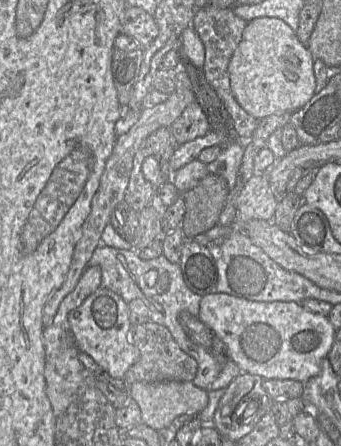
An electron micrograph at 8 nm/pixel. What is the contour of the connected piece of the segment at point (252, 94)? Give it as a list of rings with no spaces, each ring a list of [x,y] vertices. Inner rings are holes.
[[[256,18],[247,23],[230,60],[231,90],[240,106],[257,119],[297,111],[316,94],[314,61],[311,51],[285,21]]]

